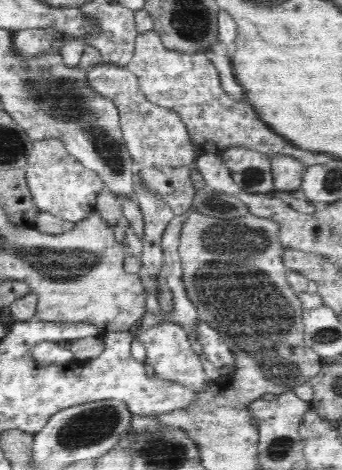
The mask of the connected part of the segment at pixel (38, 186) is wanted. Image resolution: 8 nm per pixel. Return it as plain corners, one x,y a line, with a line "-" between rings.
56,138
33,141
25,172
26,183
37,208
73,223
96,210
97,195
106,188
101,177
69,154
64,142

